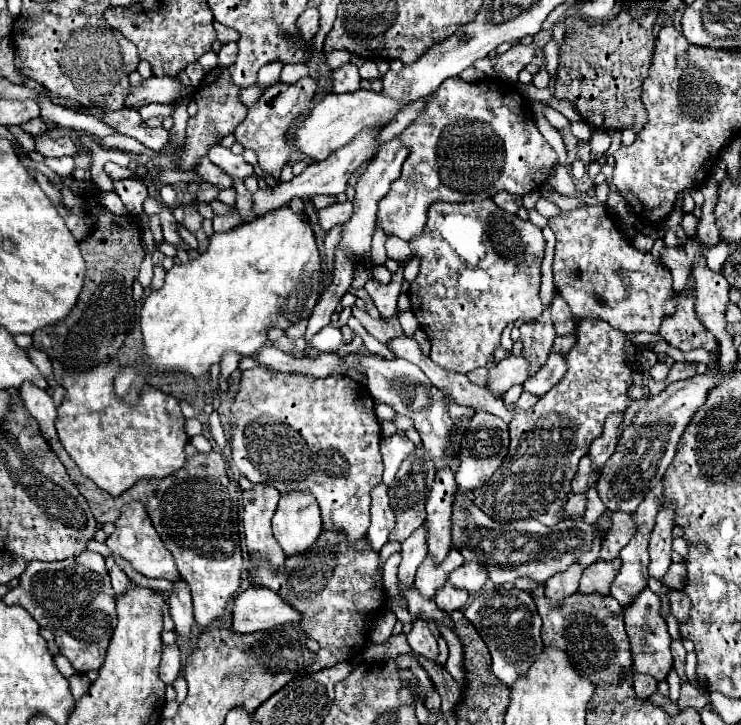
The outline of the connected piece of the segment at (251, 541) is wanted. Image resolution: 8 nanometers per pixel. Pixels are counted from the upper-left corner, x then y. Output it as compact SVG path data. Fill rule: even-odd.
M255 485L251 491L243 491L243 525L245 525L245 539L249 553L259 553L259 561L265 561L273 567L283 567L285 553L275 541L271 533L271 517L279 503L279 491L269 485Z

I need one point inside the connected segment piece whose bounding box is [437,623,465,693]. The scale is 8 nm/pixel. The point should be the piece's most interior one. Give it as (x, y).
(454, 665)

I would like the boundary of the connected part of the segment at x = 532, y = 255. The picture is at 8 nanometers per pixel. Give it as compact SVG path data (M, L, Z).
M485 199L479 203L445 203L445 201L435 201L429 207L429 219L423 227L423 233L419 237L415 237L415 241L411 243L411 251L415 257L419 257L419 275L417 279L411 283L409 289L409 299L411 299L411 311L417 317L421 329L427 333L429 341L431 341L431 361L437 363L439 367L447 369L447 371L455 371L455 373L471 373L477 367L485 367L489 363L489 357L493 355L493 351L499 347L499 339L503 329L517 321L517 319L537 319L543 311L543 303L539 299L539 287L541 287L541 261L543 261L543 251L545 251L545 239L539 227L535 227L531 221L523 221L521 217L507 213L503 209L499 209L493 199Z

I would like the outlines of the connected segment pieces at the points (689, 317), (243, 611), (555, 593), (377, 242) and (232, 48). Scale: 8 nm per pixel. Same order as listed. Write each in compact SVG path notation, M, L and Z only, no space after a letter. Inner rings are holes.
M683 293L677 295L677 311L663 319L659 329L661 337L681 351L689 351L695 347L703 347L707 351L715 351L719 347L713 333L709 333L697 319L695 313L695 297Z
M249 587L235 599L233 631L237 633L255 633L297 621L301 621L301 613L273 589Z
M595 541L593 549L589 553L583 553L583 557L579 557L567 571L553 575L551 581L545 583L545 597L553 599L553 601L563 601L569 595L573 595L577 591L583 569L587 565L595 563L597 559L599 559L599 541Z
M376 225L371 245L371 260L375 266L384 265L387 260L385 242L386 236L382 228L379 225Z
M225 43L219 51L219 67L229 67L235 63L237 57L237 43Z

